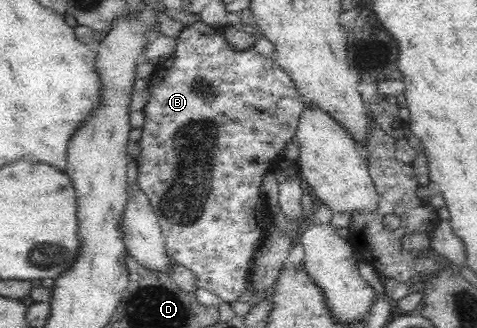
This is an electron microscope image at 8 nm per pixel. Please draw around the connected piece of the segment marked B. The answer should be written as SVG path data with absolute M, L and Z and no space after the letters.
M203 22L189 25L176 38L175 50L166 58L154 65L153 73L149 78L150 98L143 107L145 113L142 136L139 140L142 149L138 159L137 185L146 194L151 203L153 212L158 217L167 254L173 261L192 271L197 279L197 287L216 293L222 301L232 303L244 295L249 282L249 269L257 249L262 245L266 230L271 224L271 210L267 199L261 192L261 185L265 175L276 171L284 160L284 148L298 131L299 117L303 112L303 103L298 94L293 79L273 60L272 57L262 55L254 46L238 51L220 34L221 27L214 27Z

